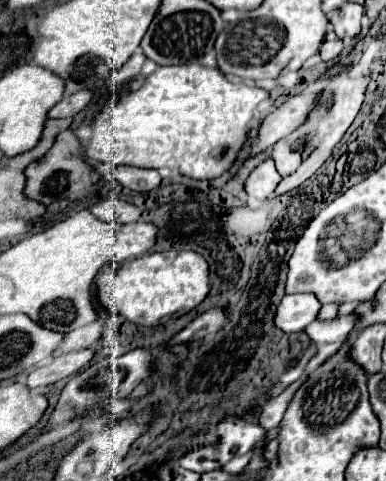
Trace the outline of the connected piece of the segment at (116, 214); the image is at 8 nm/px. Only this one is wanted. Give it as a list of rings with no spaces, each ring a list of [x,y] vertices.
[[[117,197],[97,201],[93,207],[89,207],[89,211],[103,221],[119,221],[119,223],[129,223],[141,217],[141,211],[135,205]]]

